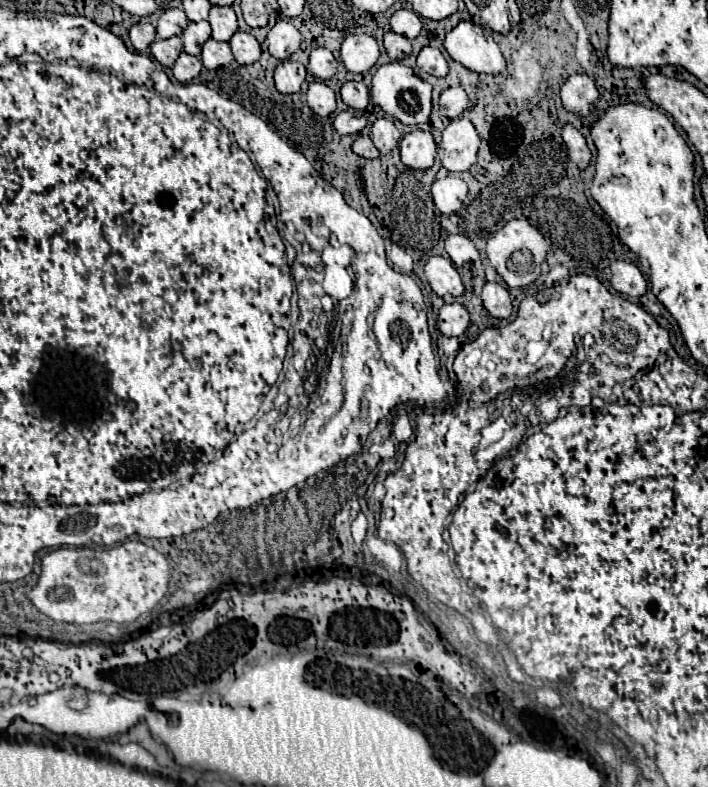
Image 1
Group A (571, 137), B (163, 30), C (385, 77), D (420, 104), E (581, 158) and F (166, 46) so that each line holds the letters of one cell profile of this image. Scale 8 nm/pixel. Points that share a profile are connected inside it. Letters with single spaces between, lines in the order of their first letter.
A E
B
C D
F

